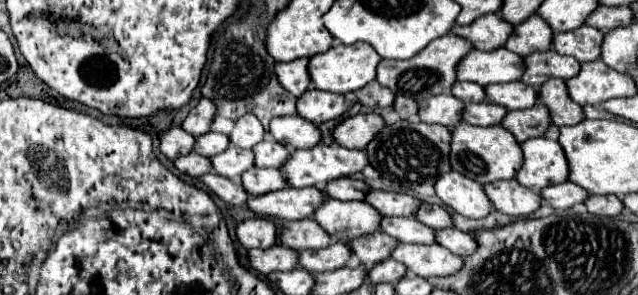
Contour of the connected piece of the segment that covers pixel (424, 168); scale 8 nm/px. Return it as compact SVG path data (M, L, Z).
M398 119L388 123L374 141L366 147L370 165L376 167L384 181L398 183L398 191L416 191L420 185L434 185L438 177L452 171L450 165L450 129L442 125L426 125L426 123L410 123Z

